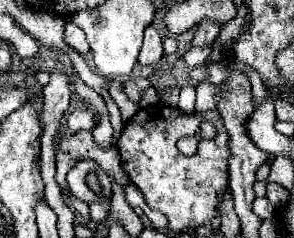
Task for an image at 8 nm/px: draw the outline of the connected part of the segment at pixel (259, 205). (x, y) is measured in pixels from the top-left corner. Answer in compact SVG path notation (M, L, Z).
M266 197L256 198L254 202L254 212L256 212L258 216L262 216L262 220L266 220L266 218L272 218L274 206L270 204Z

